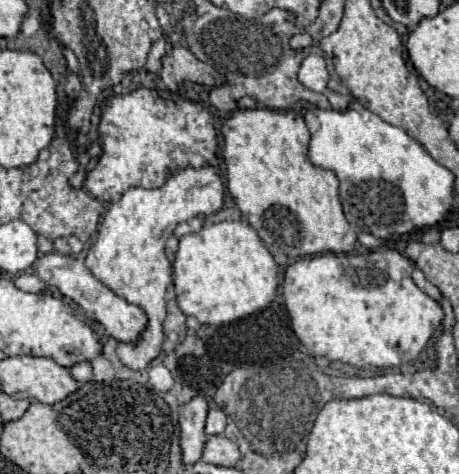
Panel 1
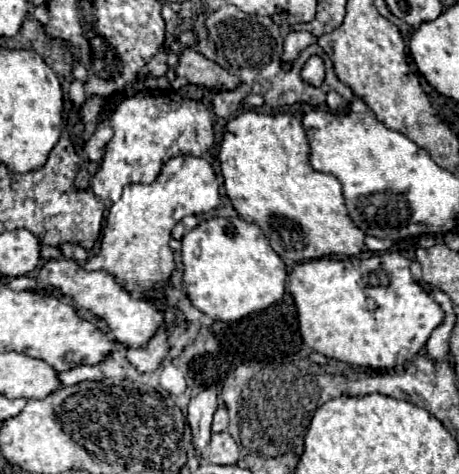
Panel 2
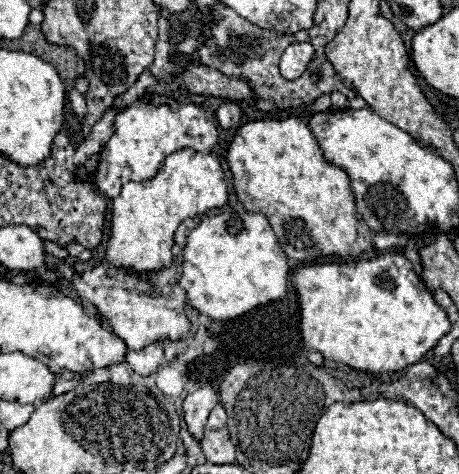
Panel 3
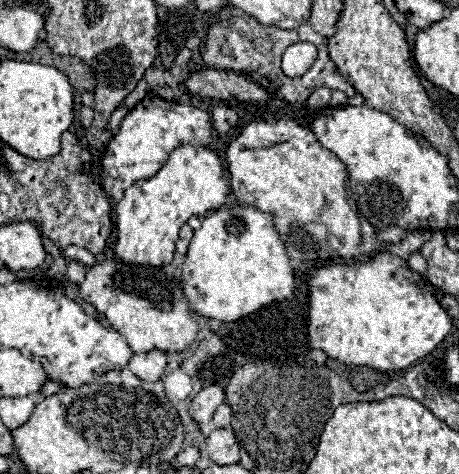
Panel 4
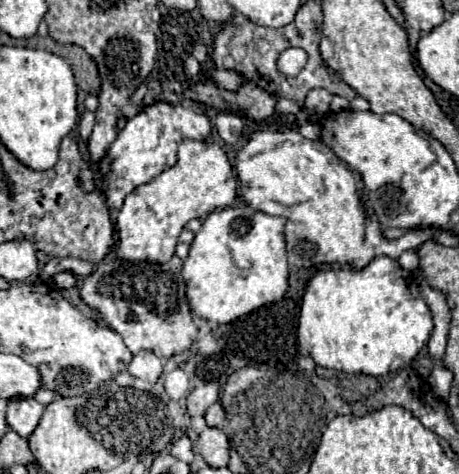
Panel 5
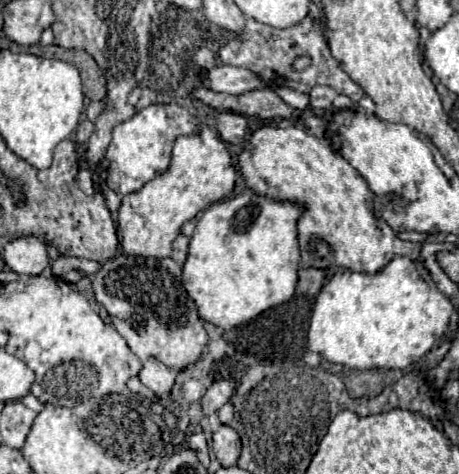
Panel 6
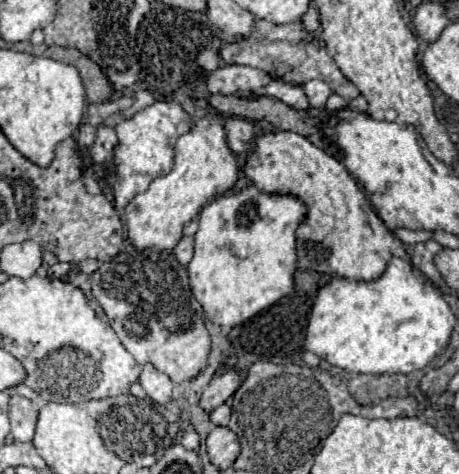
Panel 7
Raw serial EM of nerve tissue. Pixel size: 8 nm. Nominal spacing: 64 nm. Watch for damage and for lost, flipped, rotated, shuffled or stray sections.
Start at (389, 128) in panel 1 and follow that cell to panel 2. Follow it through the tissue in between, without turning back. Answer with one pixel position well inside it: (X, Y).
(397, 192)

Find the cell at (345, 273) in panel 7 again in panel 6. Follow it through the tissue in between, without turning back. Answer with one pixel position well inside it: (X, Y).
(286, 162)

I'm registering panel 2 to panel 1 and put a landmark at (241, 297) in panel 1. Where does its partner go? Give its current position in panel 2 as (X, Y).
(247, 295)

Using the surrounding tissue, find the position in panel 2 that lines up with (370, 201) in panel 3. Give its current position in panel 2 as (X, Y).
(371, 209)

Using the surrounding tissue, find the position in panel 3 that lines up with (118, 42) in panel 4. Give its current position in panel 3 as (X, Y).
(117, 40)

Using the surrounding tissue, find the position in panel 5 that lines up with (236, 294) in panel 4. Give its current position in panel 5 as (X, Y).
(229, 296)

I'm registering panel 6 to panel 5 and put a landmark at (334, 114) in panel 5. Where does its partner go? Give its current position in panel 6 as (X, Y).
(339, 112)

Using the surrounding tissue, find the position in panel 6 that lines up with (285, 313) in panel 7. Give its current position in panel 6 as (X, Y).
(289, 315)

